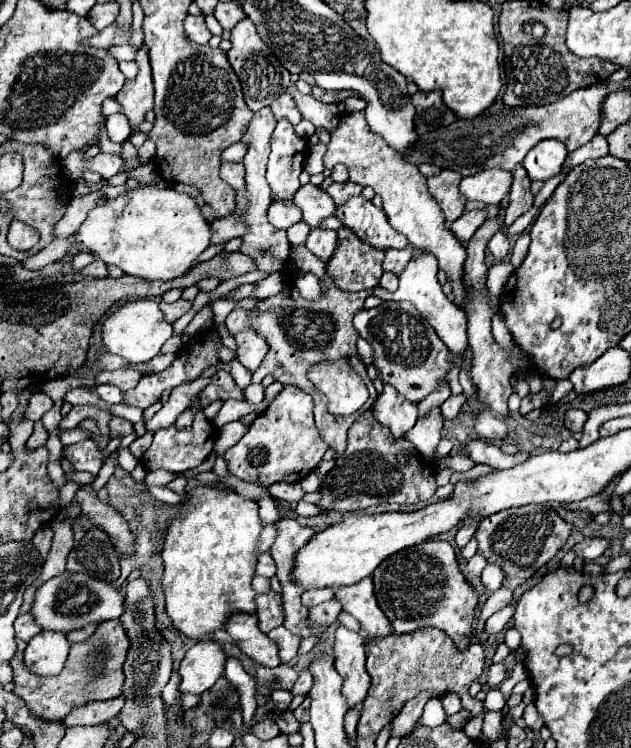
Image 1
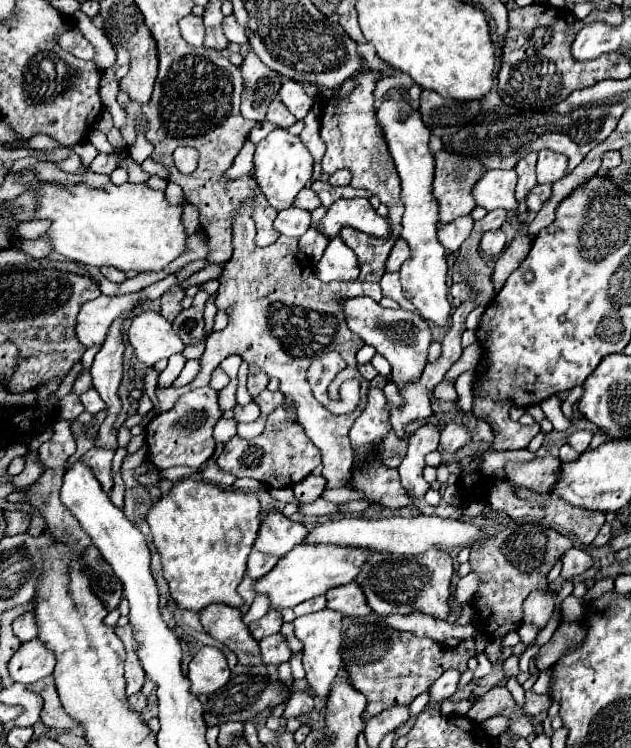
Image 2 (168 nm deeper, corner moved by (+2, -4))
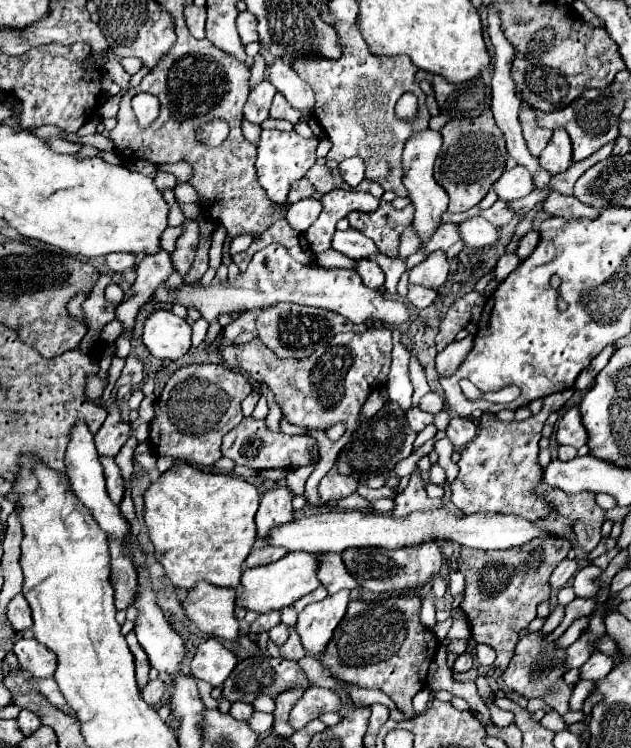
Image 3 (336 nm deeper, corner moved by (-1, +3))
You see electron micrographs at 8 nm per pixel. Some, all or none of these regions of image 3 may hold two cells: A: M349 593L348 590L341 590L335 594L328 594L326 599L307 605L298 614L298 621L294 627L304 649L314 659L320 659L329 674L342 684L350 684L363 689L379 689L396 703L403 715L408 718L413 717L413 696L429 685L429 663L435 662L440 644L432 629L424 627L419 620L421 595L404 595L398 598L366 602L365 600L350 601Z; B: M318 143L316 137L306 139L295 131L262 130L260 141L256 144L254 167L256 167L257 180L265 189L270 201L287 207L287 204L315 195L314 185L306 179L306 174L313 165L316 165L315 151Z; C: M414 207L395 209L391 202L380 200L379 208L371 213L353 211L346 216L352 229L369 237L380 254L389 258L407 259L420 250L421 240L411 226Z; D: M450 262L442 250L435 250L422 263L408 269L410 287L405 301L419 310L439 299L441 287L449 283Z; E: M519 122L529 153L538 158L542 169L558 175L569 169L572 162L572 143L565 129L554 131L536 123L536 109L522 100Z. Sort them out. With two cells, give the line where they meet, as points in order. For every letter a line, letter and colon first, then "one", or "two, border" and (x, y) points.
A: two, border (350, 601), (342, 618), (334, 628), (332, 637), (320, 654), (320, 658)
B: two, border (305, 177), (299, 178), (289, 188), (288, 203)
C: two, border (410, 226), (399, 236), (398, 255)
D: two, border (410, 286), (421, 285), (439, 291)
E: two, border (553, 131), (548, 143), (538, 157)

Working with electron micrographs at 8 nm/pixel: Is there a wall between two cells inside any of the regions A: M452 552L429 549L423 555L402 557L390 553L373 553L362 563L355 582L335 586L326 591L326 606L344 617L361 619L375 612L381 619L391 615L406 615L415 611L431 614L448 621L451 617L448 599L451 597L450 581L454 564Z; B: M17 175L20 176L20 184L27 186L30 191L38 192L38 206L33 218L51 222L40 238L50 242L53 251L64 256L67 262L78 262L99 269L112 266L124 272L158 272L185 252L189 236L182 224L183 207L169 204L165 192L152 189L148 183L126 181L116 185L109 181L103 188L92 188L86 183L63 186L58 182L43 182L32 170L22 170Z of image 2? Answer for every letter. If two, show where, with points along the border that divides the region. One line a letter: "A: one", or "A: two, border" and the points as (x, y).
A: two, border (355, 581), (365, 598), (367, 606), (372, 611)
B: one

